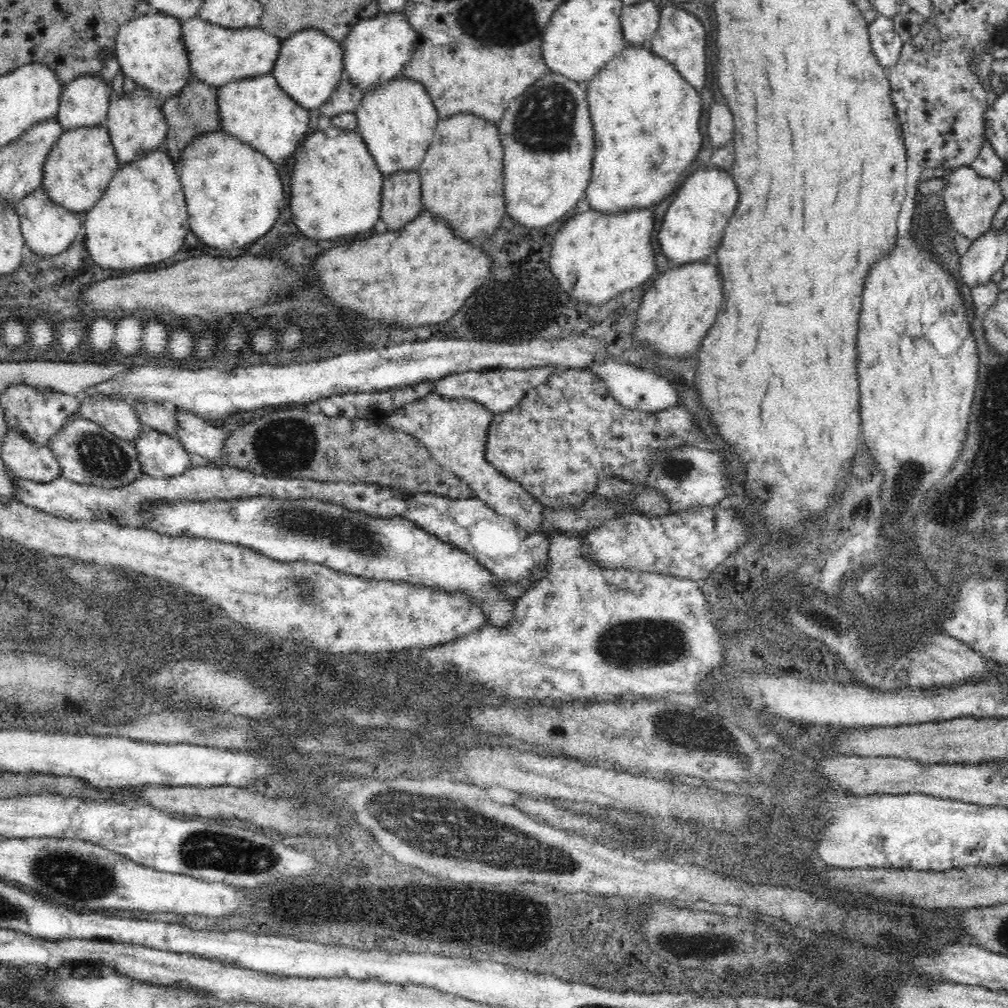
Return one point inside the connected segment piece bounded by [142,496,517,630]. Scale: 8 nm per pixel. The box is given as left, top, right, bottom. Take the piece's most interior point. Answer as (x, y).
(393, 548)

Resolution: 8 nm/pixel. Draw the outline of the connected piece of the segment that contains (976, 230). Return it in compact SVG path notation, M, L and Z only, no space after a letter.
M971 166L956 167L943 174L944 181L939 198L944 202L944 211L955 234L968 238L970 242L978 240L991 232L992 218L1000 204L1005 200L1000 183L994 179L982 177Z

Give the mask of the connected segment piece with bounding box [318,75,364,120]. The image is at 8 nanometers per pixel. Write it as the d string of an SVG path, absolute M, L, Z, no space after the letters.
M342 75L328 102L318 108L318 114L320 118L328 120L328 118L331 119L338 114L342 114L342 112L354 113L363 96L363 92L354 87L345 75Z

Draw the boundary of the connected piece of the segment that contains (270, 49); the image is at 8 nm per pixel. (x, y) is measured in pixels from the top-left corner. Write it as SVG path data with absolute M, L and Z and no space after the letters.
M200 17L181 21L181 41L189 55L192 80L214 87L269 74L278 56L281 41L261 27L234 30L210 24Z

